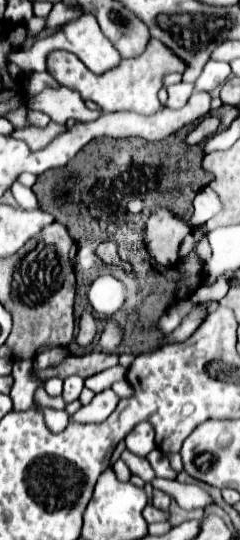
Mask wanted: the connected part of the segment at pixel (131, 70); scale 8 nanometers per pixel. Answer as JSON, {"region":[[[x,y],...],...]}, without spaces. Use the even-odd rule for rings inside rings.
{"region":[[[155,38],[149,42],[147,50],[141,56],[123,60],[121,66],[117,66],[111,72],[105,72],[101,76],[89,72],[89,68],[85,68],[75,54],[69,54],[65,50],[55,50],[47,56],[47,72],[61,86],[77,90],[83,100],[93,100],[103,112],[129,110],[129,112],[137,112],[137,114],[155,114],[161,108],[161,102],[157,98],[157,92],[163,86],[161,78],[167,72],[183,72],[183,70],[185,70],[185,64]]]}

